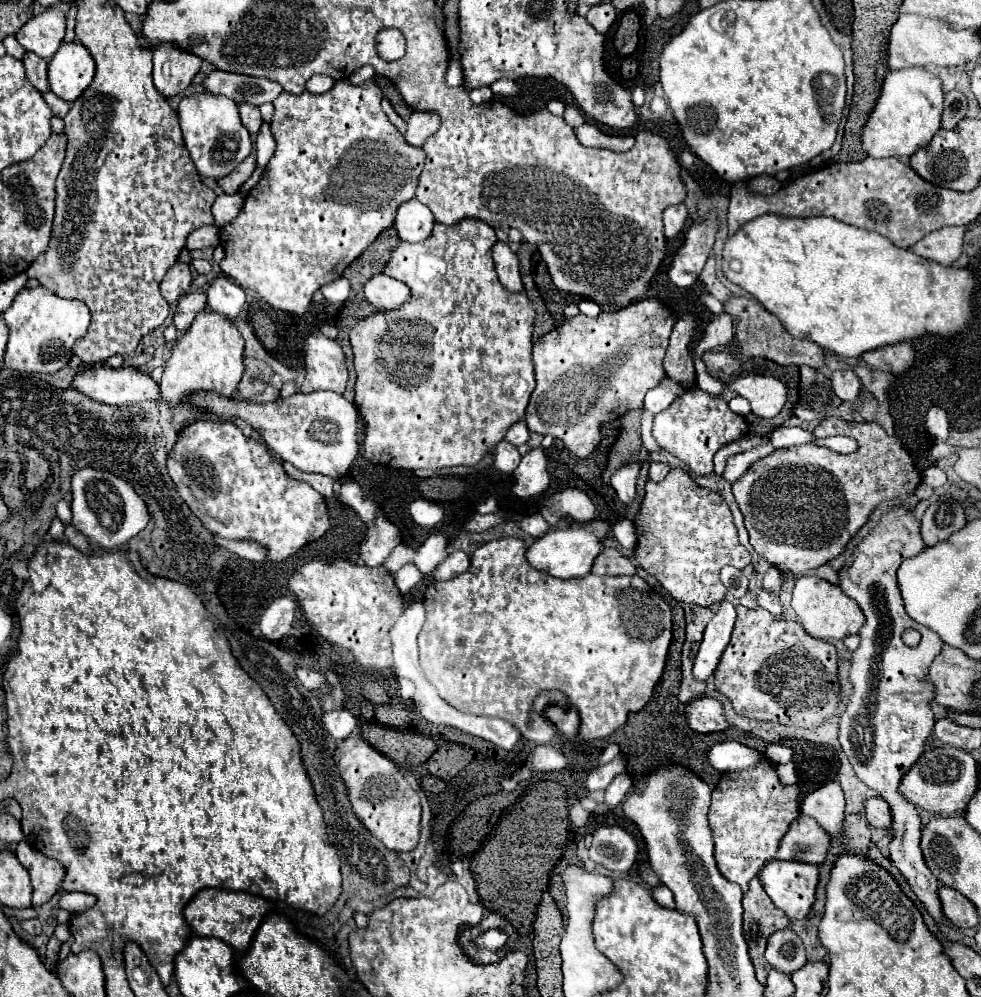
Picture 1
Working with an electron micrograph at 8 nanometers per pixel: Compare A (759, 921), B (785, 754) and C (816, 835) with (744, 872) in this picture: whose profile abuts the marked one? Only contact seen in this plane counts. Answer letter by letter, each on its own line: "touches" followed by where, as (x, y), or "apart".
A: touches (749, 882)
B: touches (771, 759)
C: touches (784, 835)

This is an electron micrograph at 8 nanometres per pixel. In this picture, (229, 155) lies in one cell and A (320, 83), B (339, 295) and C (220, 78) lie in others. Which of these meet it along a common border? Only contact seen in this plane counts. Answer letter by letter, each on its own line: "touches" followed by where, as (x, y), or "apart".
A: apart
B: apart
C: touches (222, 95)

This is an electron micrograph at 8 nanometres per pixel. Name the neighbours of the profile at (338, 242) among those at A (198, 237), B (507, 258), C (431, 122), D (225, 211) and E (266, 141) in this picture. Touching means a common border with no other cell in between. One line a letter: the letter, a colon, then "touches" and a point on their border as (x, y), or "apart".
A: touches (218, 236)
B: apart
C: touches (409, 143)
D: touches (236, 214)
E: touches (275, 145)

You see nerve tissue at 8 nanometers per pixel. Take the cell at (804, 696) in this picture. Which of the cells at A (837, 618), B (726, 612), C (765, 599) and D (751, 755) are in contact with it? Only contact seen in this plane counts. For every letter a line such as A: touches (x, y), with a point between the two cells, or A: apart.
A: touches (809, 633)
B: touches (729, 640)
C: touches (769, 611)
D: apart

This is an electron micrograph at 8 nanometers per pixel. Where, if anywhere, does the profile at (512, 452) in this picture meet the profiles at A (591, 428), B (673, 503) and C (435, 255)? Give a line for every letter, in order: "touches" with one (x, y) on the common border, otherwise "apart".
A: apart
B: apart
C: touches (496, 445)

